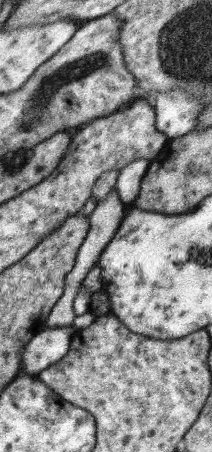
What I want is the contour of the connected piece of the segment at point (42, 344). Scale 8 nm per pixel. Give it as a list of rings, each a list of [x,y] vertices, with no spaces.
[[[48,326],[43,328],[40,333],[37,333],[30,339],[30,342],[26,343],[22,355],[20,358],[20,371],[28,375],[38,375],[41,371],[44,371],[47,367],[53,366],[54,363],[58,363],[61,359],[64,359],[70,351],[70,343],[74,333],[78,331],[74,326]]]

